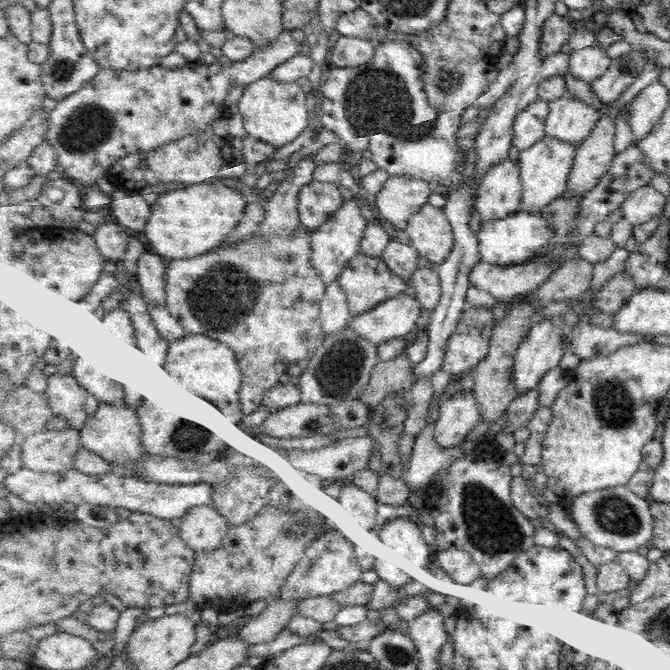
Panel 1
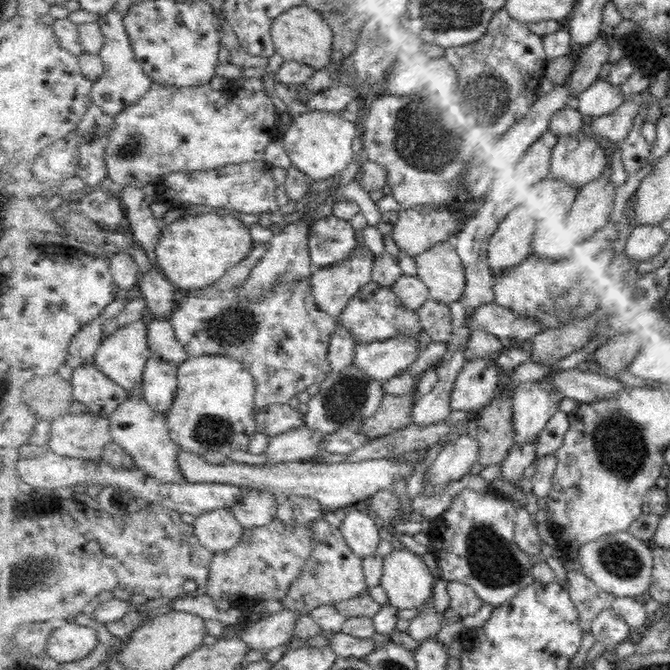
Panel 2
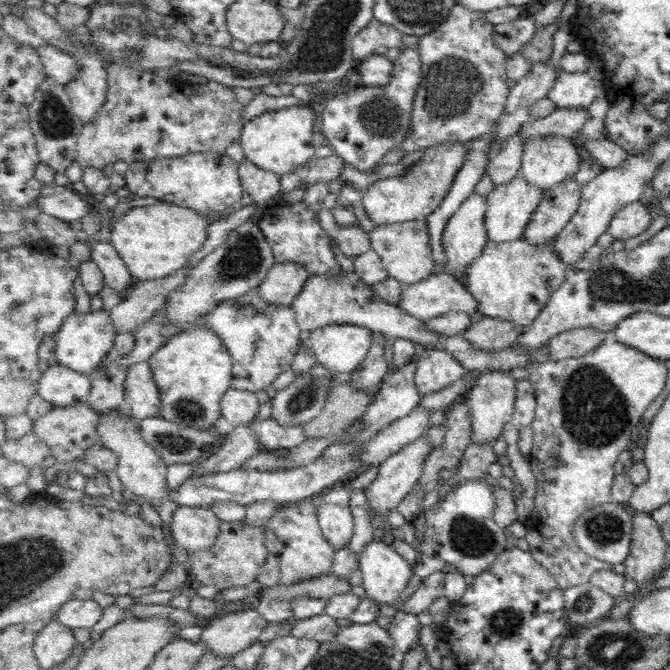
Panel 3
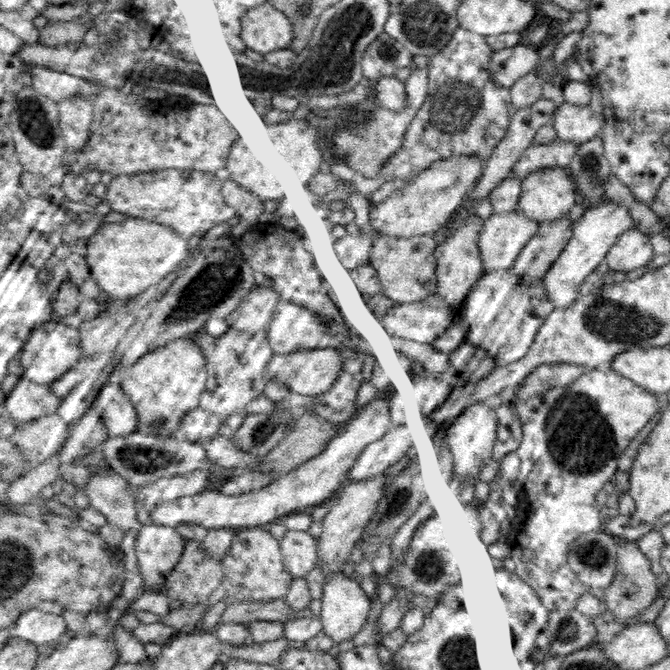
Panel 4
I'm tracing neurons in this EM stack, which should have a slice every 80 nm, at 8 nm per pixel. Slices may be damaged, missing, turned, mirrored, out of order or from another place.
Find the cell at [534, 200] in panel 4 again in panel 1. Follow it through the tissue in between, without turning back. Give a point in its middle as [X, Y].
[571, 120]

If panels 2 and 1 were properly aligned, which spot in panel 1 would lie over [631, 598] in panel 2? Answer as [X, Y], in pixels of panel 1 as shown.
[633, 551]

